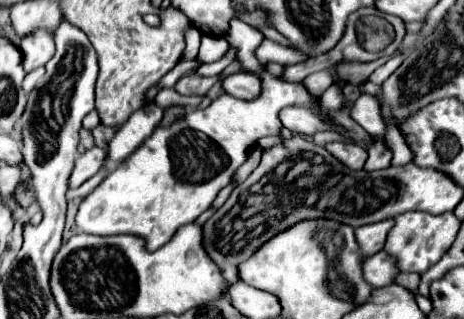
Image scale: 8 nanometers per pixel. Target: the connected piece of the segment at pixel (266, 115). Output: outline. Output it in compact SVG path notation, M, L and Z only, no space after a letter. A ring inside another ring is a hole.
M231 19L225 33L229 45L237 49L237 63L243 71L253 71L261 79L261 95L253 101L221 95L207 109L187 111L169 127L159 127L131 153L107 179L83 199L77 213L77 231L91 235L129 233L143 237L147 249L163 247L179 227L193 223L207 211L217 193L233 181L235 171L245 163L247 153L257 139L279 135L279 111L285 105L313 105L313 99L301 83L281 83L267 73L255 57L263 35L251 25ZM225 155L225 161L223 161Z

